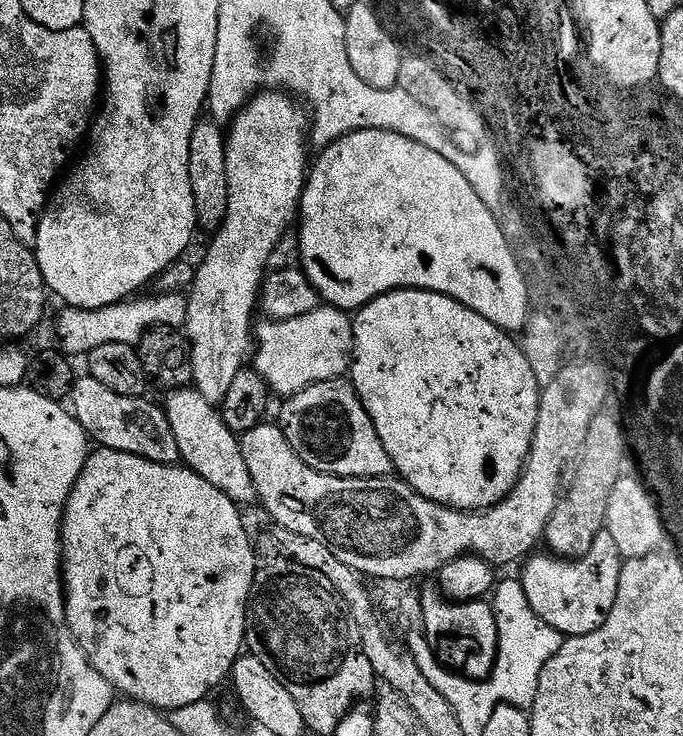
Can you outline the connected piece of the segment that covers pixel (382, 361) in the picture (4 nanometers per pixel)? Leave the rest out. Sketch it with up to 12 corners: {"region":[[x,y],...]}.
{"region":[[401,288],[354,316],[350,383],[395,475],[480,512],[542,386],[509,333]]}

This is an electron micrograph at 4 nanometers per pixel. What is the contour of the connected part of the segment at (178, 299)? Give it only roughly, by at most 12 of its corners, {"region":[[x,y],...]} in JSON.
{"region":[[160,292],[94,310],[65,307],[61,349],[86,356],[183,329],[187,295]]}

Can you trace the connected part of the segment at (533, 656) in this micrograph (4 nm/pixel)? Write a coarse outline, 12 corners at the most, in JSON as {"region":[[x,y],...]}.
{"region":[[519,579],[495,585],[491,676],[445,667],[436,680],[470,710],[490,698],[531,709],[546,662],[564,645],[530,610]]}

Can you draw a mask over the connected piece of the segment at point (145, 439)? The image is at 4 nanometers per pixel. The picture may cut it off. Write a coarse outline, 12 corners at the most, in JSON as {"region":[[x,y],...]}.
{"region":[[84,374],[70,411],[99,447],[181,463],[159,403]]}

